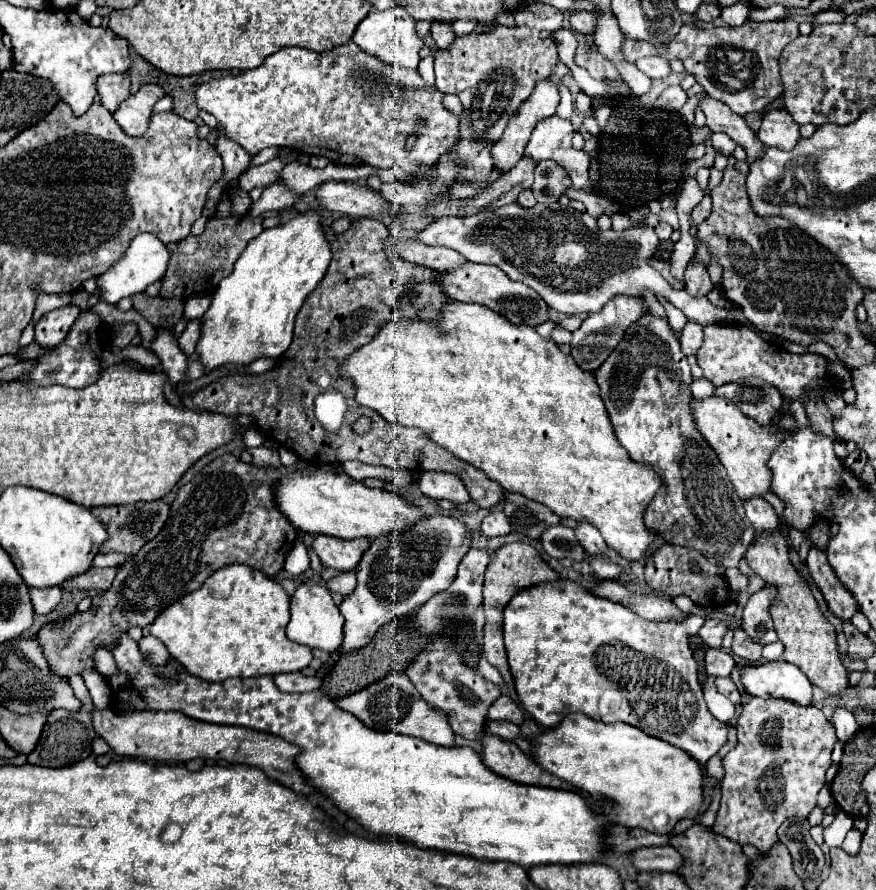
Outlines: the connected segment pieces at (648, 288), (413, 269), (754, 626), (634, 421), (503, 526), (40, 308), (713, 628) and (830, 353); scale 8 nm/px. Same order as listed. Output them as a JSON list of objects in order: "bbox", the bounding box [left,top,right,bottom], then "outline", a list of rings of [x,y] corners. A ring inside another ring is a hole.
[{"bbox":[415,202,735,326],"outline":[[[511,202],[475,216],[447,216],[425,226],[415,238],[427,246],[453,248],[471,262],[499,266],[507,276],[511,276],[511,280],[527,284],[539,292],[553,310],[563,314],[593,314],[615,296],[643,300],[643,292],[653,292],[687,314],[689,322],[697,322],[701,326],[725,320],[733,322],[735,318],[735,314],[727,310],[713,308],[707,298],[693,298],[685,290],[675,290],[651,266],[651,258],[659,244],[653,228],[601,232],[593,216],[561,204],[537,204],[533,208],[523,208],[517,202]]]},{"bbox":[181,218,503,508],"outline":[[[375,218],[355,220],[341,236],[335,236],[331,228],[325,228],[325,234],[333,254],[329,270],[299,310],[293,344],[281,356],[277,366],[267,374],[221,376],[197,392],[181,392],[181,402],[193,410],[213,410],[231,416],[251,414],[265,434],[315,466],[359,460],[371,466],[451,472],[465,482],[471,500],[479,508],[497,506],[503,500],[503,488],[499,484],[471,464],[451,456],[451,452],[427,438],[423,430],[395,426],[379,412],[359,406],[355,402],[355,384],[349,378],[339,376],[347,356],[369,344],[387,322],[399,318],[425,322],[441,320],[441,308],[449,298],[443,292],[443,286],[439,286],[437,270],[405,260],[389,260],[385,252],[385,240],[389,238],[387,226]],[[331,390],[341,392],[349,404],[345,420],[337,432],[325,430],[313,412],[315,398]],[[359,416],[369,416],[373,420],[373,426],[365,436],[357,436],[351,428]]]},{"bbox":[743,584,779,644],"outline":[[[767,584],[759,592],[755,592],[743,610],[743,630],[757,642],[771,644],[777,640],[771,620],[771,606],[775,604],[779,592],[775,586]]]},{"bbox":[595,312,755,568],"outline":[[[651,312],[635,320],[631,328],[627,328],[615,352],[611,352],[603,366],[599,366],[599,370],[595,372],[595,380],[601,388],[601,398],[613,422],[615,436],[625,446],[631,460],[647,462],[657,474],[661,474],[665,492],[655,494],[655,500],[645,512],[645,524],[659,532],[659,536],[665,538],[669,544],[703,552],[711,564],[723,568],[737,566],[737,562],[751,546],[751,540],[755,540],[755,528],[747,520],[743,502],[739,500],[715,450],[709,446],[707,440],[703,440],[701,432],[697,430],[697,420],[691,408],[691,368],[687,356],[681,352],[679,336],[669,326],[669,320],[657,318]]]},{"bbox":[481,510,511,538],"outline":[[[493,510],[493,512],[489,512],[489,514],[483,518],[481,532],[483,532],[487,538],[491,538],[491,536],[505,536],[505,534],[511,532],[511,526],[509,526],[507,516],[505,516],[501,510]]]},{"bbox":[33,294,63,322],"outline":[[[41,294],[41,296],[37,298],[37,306],[35,306],[35,312],[33,312],[33,320],[37,322],[45,312],[63,306],[63,304],[61,304],[61,302],[63,302],[61,298],[63,298],[61,294]]]},{"bbox":[699,620,727,648],"outline":[[[705,620],[705,624],[699,630],[699,638],[709,648],[721,648],[725,632],[727,632],[727,626],[723,622],[719,622],[719,620]]]},{"bbox":[808,342,845,367],"outline":[[[817,342],[817,343],[811,344],[808,346],[808,350],[809,352],[822,354],[828,358],[831,358],[832,360],[839,362],[842,366],[845,367],[845,365],[839,360],[839,358],[835,354],[834,350],[824,342]]]}]

